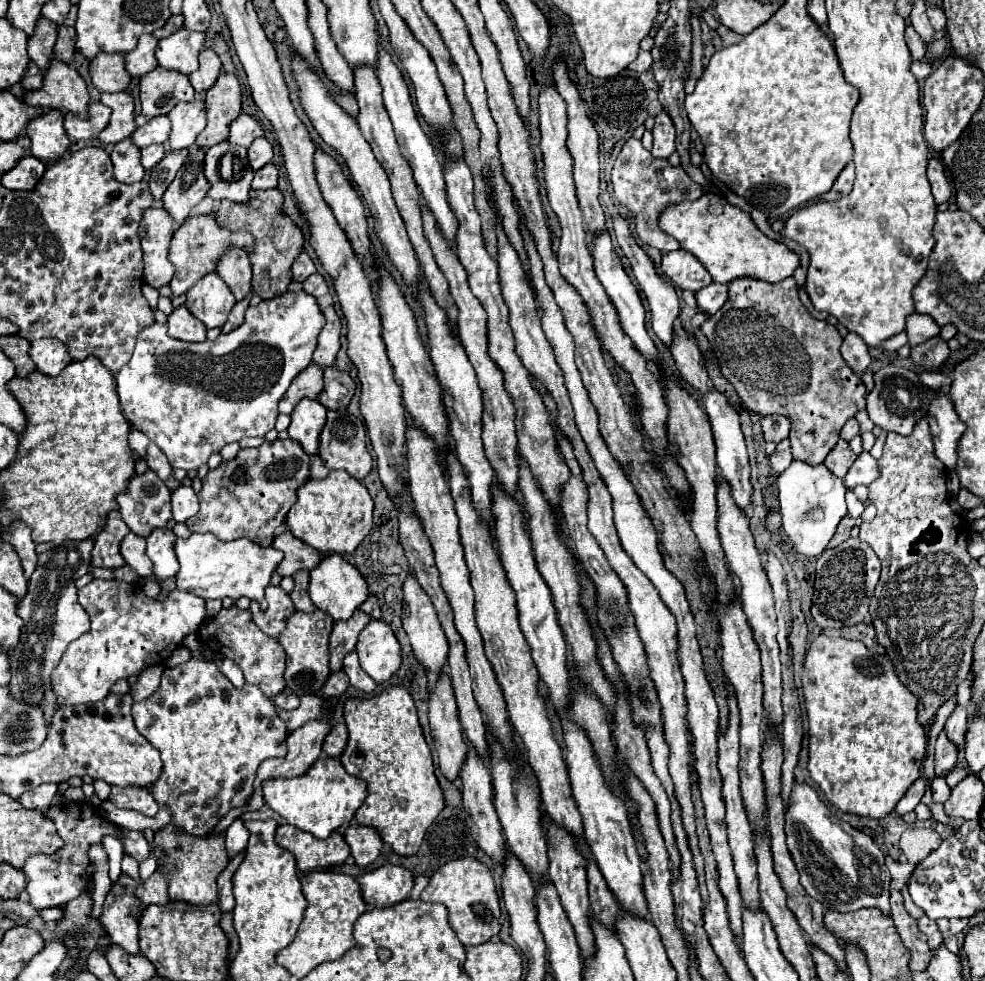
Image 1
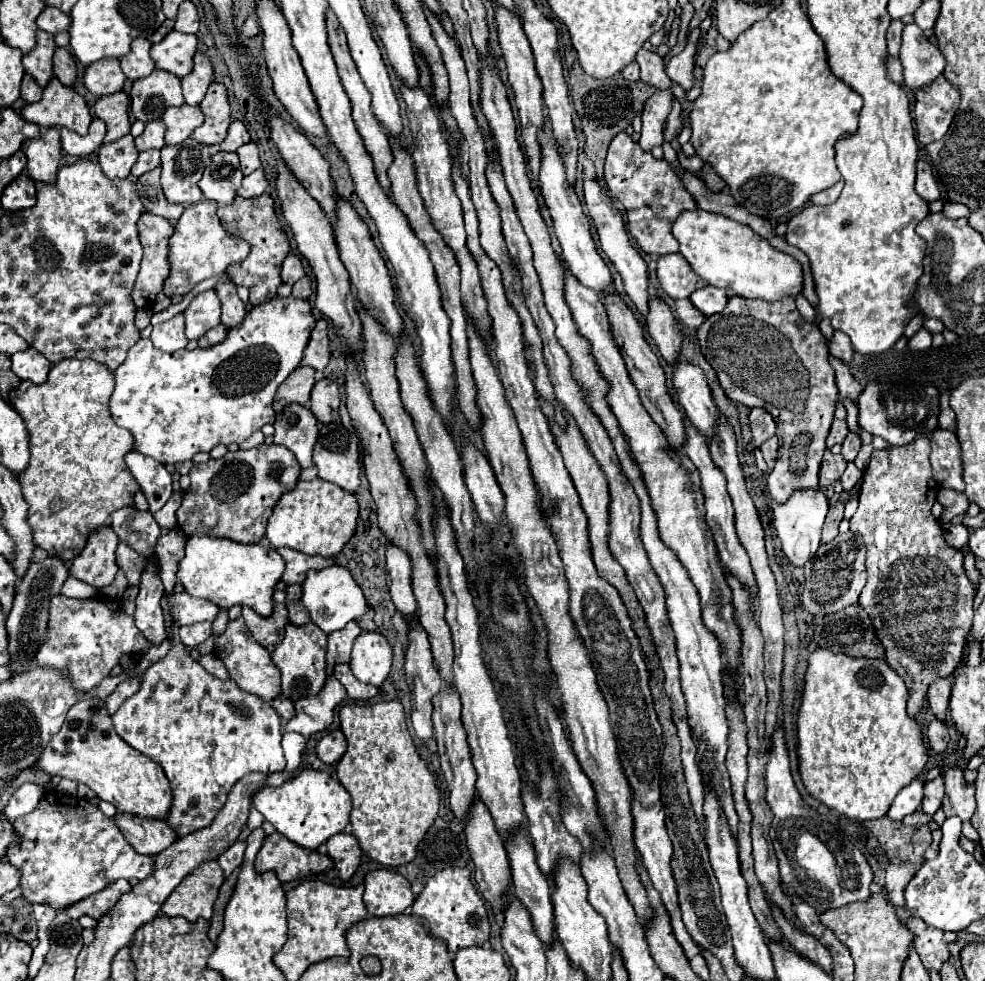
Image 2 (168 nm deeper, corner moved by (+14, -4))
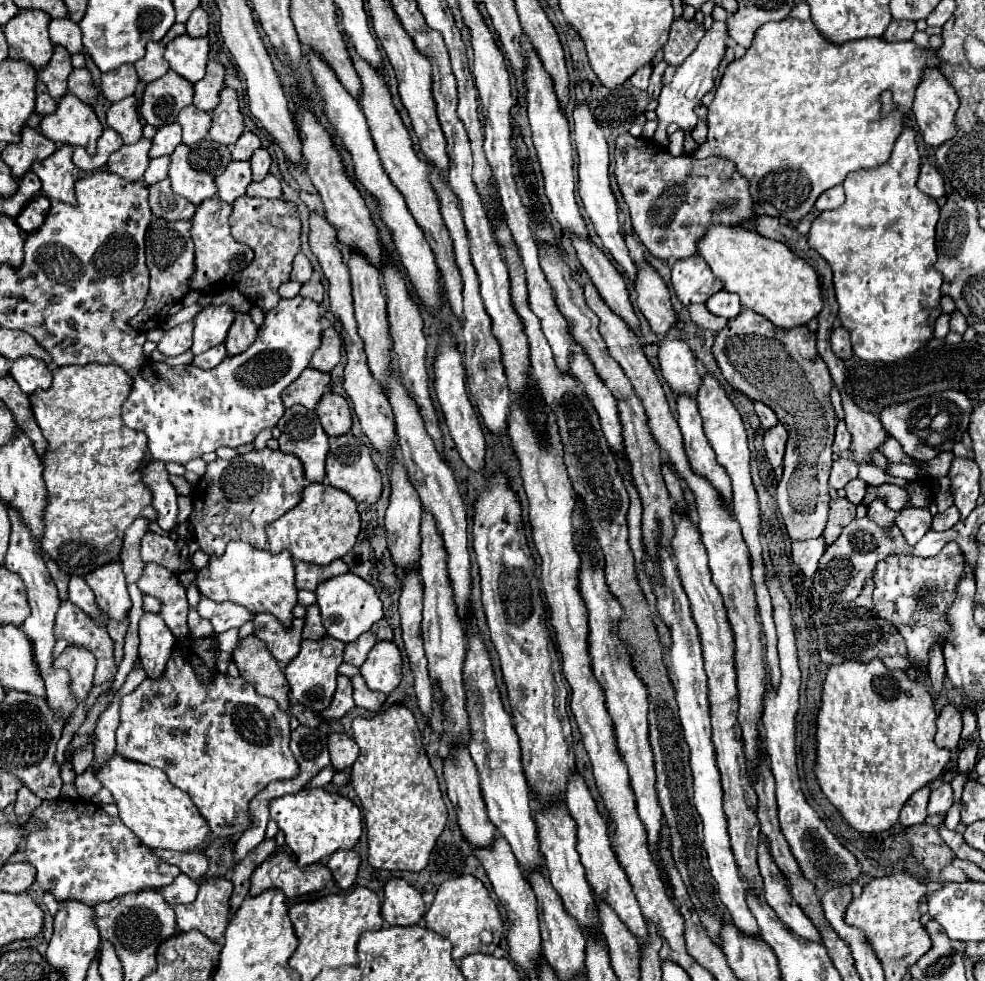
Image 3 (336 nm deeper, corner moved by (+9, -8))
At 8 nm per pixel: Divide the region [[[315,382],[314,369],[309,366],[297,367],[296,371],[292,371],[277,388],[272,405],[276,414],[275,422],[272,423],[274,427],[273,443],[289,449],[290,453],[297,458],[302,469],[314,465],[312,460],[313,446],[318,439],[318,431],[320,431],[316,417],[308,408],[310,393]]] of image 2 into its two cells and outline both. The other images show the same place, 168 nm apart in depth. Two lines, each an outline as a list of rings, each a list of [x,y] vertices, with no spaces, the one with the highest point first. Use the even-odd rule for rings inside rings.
[[[309,366],[297,367],[277,388],[272,405],[275,414],[280,413],[289,404],[308,406],[315,382],[314,369]]]
[[[289,404],[276,414],[273,443],[289,449],[302,469],[314,465],[313,446],[318,439],[319,423],[308,406]]]

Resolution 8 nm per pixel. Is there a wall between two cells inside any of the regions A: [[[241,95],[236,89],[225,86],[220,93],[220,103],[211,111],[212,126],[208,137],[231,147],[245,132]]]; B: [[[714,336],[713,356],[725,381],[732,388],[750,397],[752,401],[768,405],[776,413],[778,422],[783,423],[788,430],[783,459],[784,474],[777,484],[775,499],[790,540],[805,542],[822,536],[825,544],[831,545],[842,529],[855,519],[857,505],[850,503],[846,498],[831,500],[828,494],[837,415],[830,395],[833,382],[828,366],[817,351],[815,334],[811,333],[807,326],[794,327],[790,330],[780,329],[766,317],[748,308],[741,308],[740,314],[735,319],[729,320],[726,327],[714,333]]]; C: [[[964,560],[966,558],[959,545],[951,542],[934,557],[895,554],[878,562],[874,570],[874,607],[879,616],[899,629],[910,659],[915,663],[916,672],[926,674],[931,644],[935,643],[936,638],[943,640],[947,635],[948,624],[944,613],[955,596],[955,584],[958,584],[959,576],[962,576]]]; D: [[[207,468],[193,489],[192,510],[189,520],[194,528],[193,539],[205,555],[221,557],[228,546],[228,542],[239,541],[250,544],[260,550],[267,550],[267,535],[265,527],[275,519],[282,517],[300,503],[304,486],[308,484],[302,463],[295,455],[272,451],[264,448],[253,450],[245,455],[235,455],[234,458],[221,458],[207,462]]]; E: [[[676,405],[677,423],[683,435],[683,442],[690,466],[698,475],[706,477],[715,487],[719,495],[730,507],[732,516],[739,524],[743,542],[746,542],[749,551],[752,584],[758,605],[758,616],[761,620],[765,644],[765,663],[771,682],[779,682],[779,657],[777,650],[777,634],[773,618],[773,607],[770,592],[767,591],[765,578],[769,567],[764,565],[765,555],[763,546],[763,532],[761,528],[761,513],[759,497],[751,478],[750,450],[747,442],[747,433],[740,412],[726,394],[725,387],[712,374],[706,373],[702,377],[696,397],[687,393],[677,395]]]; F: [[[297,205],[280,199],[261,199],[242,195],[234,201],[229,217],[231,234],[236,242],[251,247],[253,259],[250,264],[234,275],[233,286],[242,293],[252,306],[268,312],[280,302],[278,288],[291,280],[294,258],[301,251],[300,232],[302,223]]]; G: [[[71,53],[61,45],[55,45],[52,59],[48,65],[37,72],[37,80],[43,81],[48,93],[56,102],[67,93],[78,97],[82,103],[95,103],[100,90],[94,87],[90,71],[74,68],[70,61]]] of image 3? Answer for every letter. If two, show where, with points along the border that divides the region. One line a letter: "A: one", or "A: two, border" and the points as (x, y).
A: one
B: two, border (831, 500), (828, 503), (828, 516), (821, 533), (822, 535)
C: one
D: one
E: two, border (696, 397), (705, 436), (717, 462), (730, 479), (730, 506)
F: one
G: two, border (75, 68), (67, 79), (67, 92)

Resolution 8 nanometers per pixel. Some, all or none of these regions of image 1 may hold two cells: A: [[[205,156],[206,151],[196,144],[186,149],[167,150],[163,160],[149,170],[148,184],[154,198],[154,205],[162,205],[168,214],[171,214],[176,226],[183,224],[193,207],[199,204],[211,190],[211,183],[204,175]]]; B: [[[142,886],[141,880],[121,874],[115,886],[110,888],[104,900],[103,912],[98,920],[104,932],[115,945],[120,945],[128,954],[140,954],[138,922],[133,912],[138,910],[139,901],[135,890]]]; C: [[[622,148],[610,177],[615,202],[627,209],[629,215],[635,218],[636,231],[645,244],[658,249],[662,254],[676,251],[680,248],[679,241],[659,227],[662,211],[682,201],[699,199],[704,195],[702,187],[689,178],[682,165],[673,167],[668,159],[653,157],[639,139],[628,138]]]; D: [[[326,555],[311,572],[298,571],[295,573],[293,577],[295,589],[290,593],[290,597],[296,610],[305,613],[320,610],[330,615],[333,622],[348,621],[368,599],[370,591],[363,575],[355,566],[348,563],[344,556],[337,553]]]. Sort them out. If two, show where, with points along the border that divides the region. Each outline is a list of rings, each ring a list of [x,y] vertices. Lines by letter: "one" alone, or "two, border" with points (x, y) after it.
A: two, border (188, 148), (182, 164), (162, 195), (161, 204)
B: one
C: one
D: two, border (310, 572), (307, 592), (317, 609)

